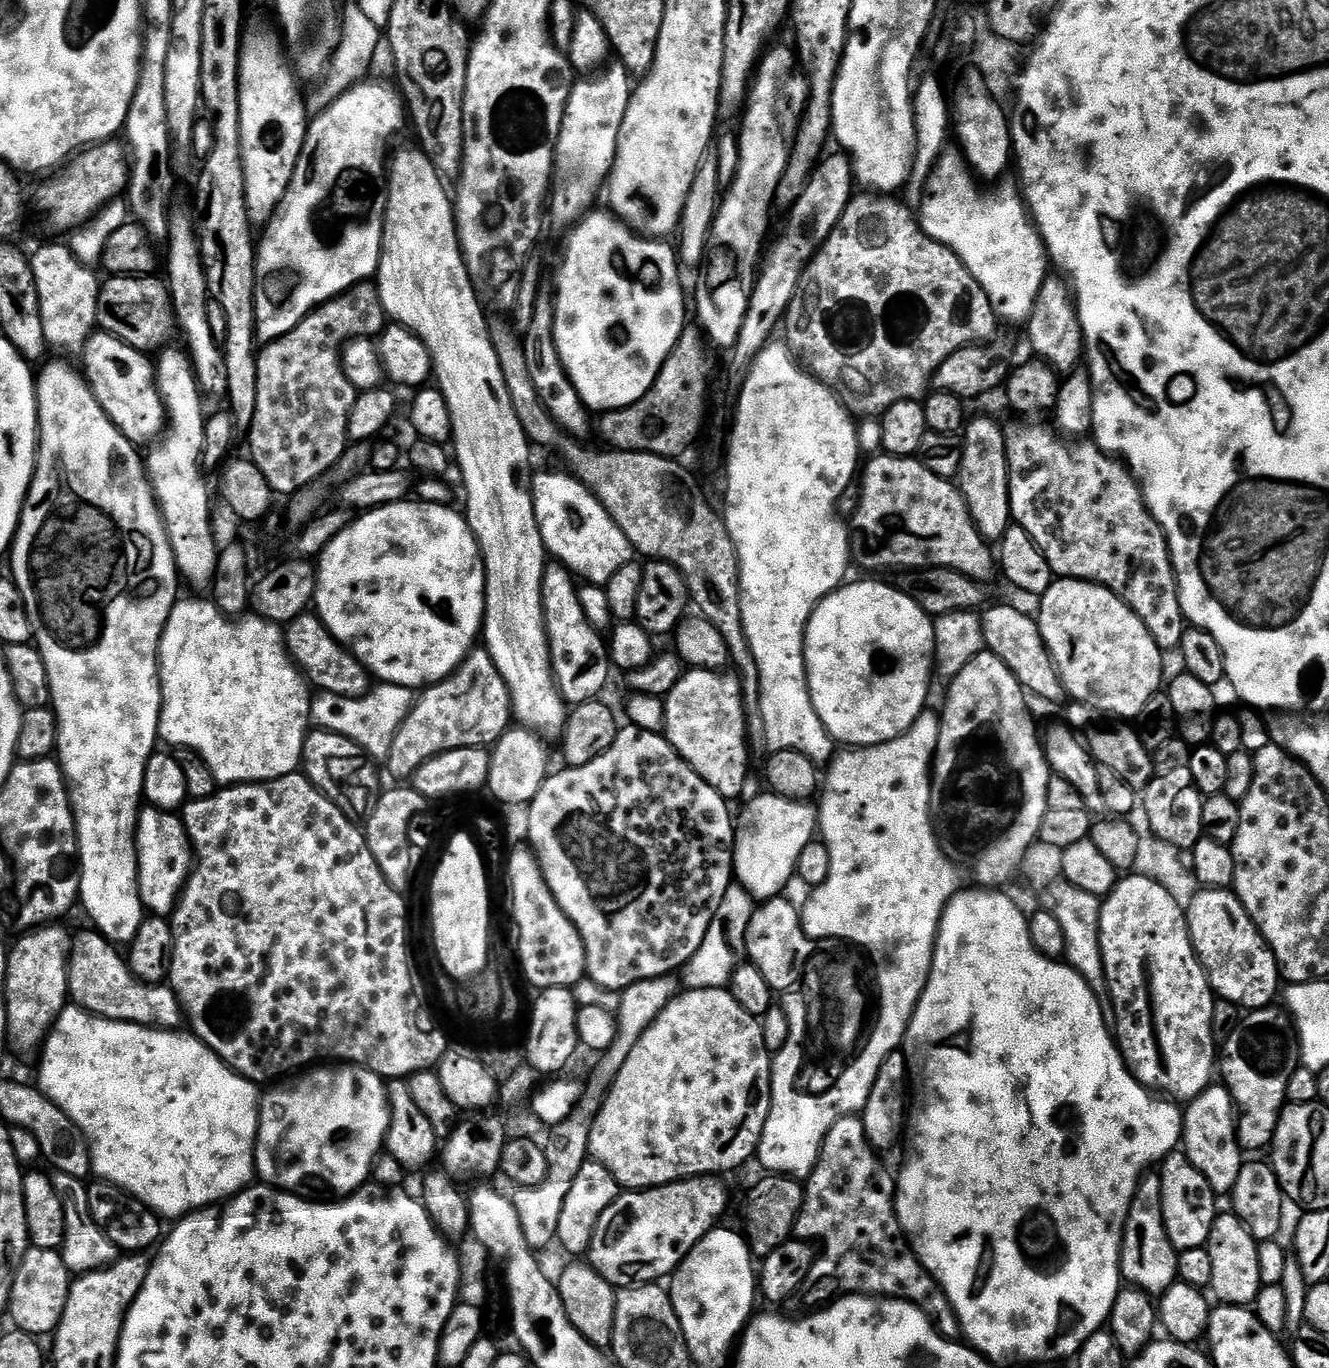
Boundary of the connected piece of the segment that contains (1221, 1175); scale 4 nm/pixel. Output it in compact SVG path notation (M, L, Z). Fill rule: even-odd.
M1209 1086L1183 1109L1183 1114L1182 1148L1188 1153L1188 1161L1204 1175L1206 1182L1210 1182L1218 1194L1231 1193L1246 1163L1245 1157L1240 1157L1242 1149L1236 1134L1238 1109L1232 1102L1232 1095L1223 1086Z

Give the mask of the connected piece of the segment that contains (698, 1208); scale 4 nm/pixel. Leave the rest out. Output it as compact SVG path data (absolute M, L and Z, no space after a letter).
M707 1174L704 1176L689 1176L683 1180L675 1180L672 1184L663 1184L657 1188L642 1188L639 1190L621 1191L620 1197L610 1206L610 1210L606 1210L606 1214L602 1214L602 1218L598 1218L598 1226L594 1226L594 1238L590 1242L586 1253L587 1263L598 1274L602 1274L602 1278L606 1278L606 1282L610 1282L617 1289L631 1288L634 1284L651 1284L660 1282L671 1277L672 1273L680 1267L680 1263L686 1258L686 1254L690 1254L693 1246L709 1232L711 1228L717 1227L721 1223L720 1215L728 1208L728 1188L723 1184L721 1177L716 1174Z

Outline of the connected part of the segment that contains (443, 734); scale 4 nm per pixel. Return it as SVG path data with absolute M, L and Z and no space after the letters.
M473 650L460 663L459 668L451 672L445 680L441 680L439 684L431 685L419 693L410 714L402 722L398 734L394 734L394 746L390 746L386 767L388 767L389 774L396 779L393 781L407 781L425 762L438 754L459 748L482 748L495 745L500 736L508 731L513 720L512 695L508 692L508 687L498 666L492 661L492 656L487 650L480 650L480 652Z

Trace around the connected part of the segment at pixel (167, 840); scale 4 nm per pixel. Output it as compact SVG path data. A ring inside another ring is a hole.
M145 807L138 817L136 850L140 853L140 897L145 909L153 917L171 917L194 867L194 853L183 819L176 812Z

